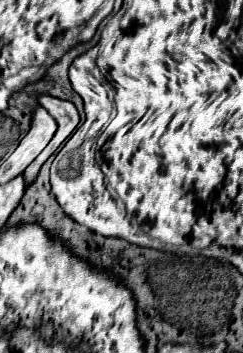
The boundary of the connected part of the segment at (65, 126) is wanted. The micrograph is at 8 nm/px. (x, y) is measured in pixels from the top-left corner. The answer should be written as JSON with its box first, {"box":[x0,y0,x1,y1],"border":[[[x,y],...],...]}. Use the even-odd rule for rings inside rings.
{"box":[24,94,80,184],"border":[[[42,94],[42,96],[38,98],[38,104],[44,106],[44,108],[56,118],[58,130],[56,130],[54,138],[50,140],[50,144],[48,144],[48,146],[38,154],[38,158],[24,170],[24,176],[26,176],[26,182],[28,182],[28,184],[34,182],[40,166],[50,158],[50,154],[52,154],[60,144],[64,144],[64,142],[70,138],[70,134],[76,130],[76,126],[78,126],[78,122],[80,122],[80,114],[78,114],[76,106],[74,106],[72,102],[68,102],[68,100],[60,100],[60,98],[56,98],[56,96]]]}

